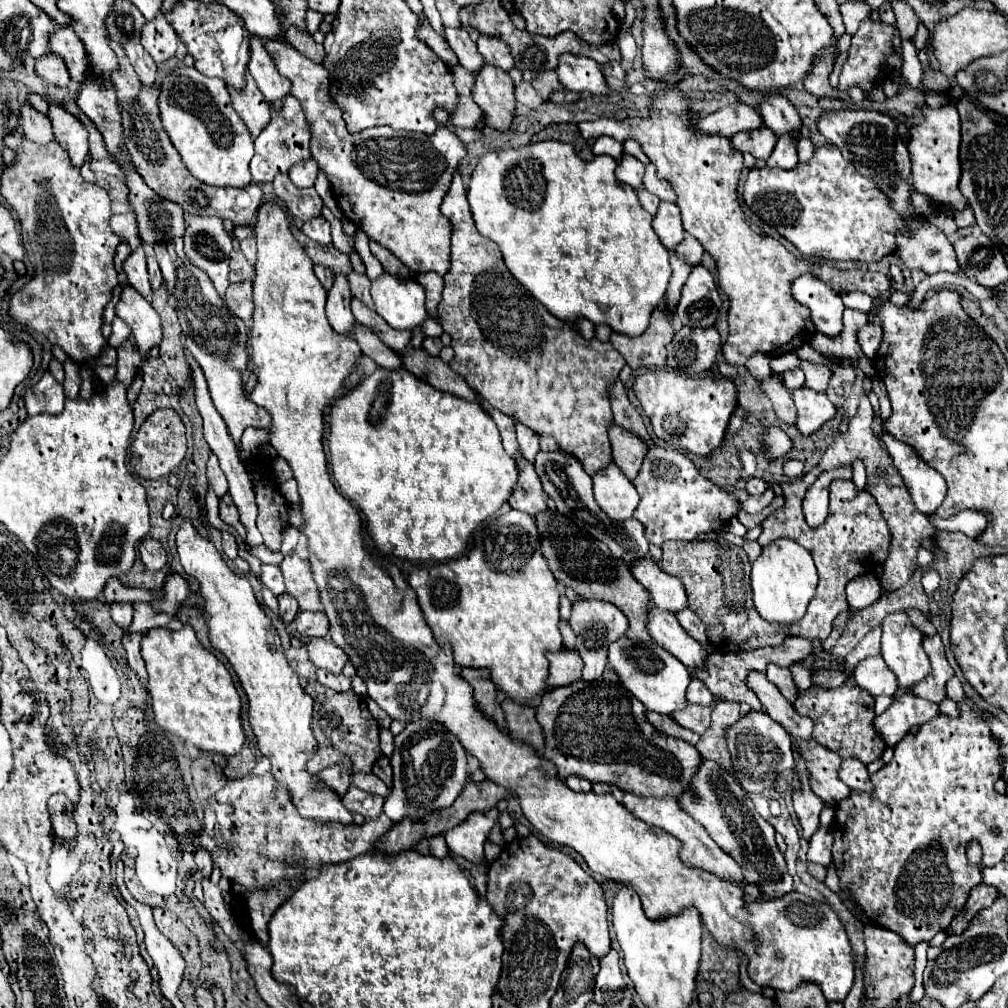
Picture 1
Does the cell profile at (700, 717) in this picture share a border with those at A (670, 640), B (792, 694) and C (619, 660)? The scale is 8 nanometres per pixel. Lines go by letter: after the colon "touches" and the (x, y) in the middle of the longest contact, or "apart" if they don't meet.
A: apart
B: apart
C: touches (679, 709)

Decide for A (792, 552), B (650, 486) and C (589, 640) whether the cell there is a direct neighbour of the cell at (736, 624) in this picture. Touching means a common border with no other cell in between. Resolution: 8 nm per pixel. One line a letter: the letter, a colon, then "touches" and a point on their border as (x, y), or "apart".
A: touches (754, 604)
B: touches (677, 539)
C: apart

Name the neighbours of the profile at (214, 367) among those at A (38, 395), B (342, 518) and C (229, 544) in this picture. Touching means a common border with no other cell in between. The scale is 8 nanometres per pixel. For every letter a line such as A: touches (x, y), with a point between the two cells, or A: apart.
A: apart
B: touches (263, 408)
C: apart

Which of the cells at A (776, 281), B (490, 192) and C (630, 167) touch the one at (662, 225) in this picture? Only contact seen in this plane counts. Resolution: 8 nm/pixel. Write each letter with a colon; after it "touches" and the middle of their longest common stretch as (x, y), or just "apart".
A: touches (681, 217)
B: touches (658, 237)
C: apart

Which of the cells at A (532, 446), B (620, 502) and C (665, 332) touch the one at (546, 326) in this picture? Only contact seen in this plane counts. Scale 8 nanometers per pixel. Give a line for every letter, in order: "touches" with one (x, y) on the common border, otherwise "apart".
A: touches (529, 428)
B: touches (602, 469)
C: touches (617, 351)

